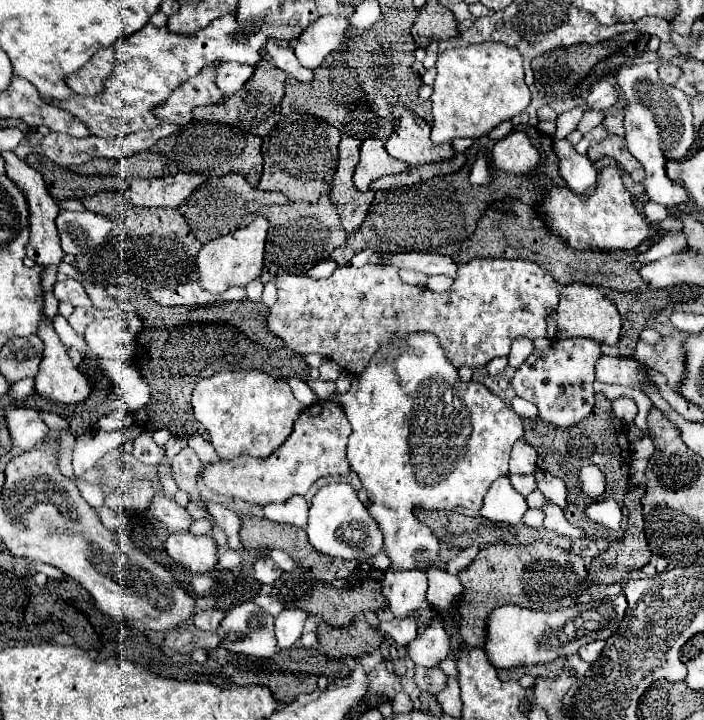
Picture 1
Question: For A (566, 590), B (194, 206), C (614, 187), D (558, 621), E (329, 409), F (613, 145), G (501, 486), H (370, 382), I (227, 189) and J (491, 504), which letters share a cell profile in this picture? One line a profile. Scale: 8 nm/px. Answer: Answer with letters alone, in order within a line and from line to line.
A
B I
C
D
E
F
G J
H

